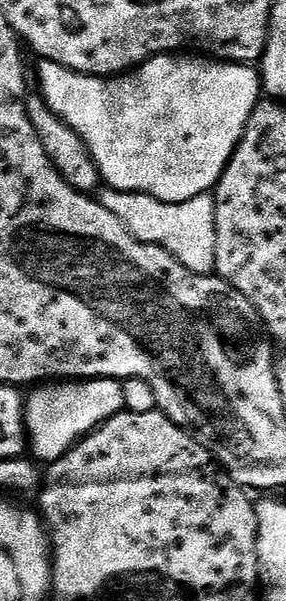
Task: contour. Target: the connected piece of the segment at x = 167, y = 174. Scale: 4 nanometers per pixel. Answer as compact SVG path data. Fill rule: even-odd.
M201 54L153 56L146 60L144 64L139 64L136 68L124 74L108 78L87 76L84 72L76 72L59 62L51 62L50 60L41 60L38 65L37 80L41 83L41 89L39 89L41 99L47 102L47 106L51 106L51 110L55 114L59 114L59 118L63 122L67 122L67 126L71 126L71 130L75 130L75 134L79 134L79 138L83 138L83 142L87 142L87 146L101 171L102 181L110 189L118 192L142 192L144 196L153 196L156 200L162 200L168 204L182 204L196 196L212 193L216 189L217 183L220 182L221 176L225 173L225 168L229 165L229 159L233 156L233 152L243 138L253 111L263 96L263 85L256 67L214 60Z

